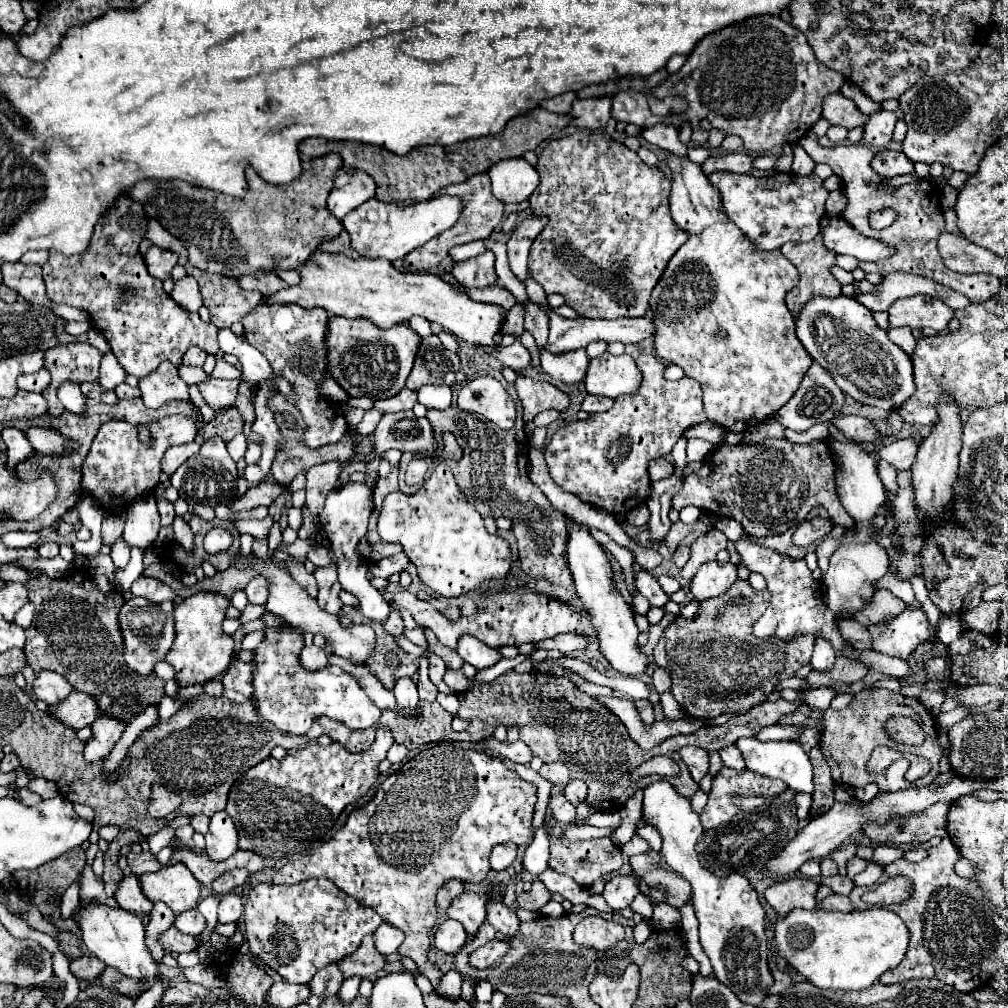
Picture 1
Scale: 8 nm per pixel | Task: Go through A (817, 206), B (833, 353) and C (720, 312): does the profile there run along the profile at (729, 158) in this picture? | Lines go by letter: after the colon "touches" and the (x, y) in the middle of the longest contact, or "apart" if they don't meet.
A: touches (727, 171)
B: apart
C: touches (703, 171)

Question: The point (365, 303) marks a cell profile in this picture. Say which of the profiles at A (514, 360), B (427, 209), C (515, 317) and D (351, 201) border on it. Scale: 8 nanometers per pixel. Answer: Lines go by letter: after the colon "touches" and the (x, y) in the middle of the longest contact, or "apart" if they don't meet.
A: touches (483, 344)
B: touches (377, 258)
C: touches (504, 322)
D: apart

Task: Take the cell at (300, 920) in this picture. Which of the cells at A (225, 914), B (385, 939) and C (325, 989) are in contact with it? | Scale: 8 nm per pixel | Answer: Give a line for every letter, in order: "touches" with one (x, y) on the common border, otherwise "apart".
A: touches (243, 907)
B: touches (378, 927)
C: touches (321, 970)

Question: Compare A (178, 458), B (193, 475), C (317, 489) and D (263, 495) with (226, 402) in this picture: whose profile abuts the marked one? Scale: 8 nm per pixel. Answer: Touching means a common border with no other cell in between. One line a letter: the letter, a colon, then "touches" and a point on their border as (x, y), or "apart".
A: apart
B: apart
C: apart
D: apart

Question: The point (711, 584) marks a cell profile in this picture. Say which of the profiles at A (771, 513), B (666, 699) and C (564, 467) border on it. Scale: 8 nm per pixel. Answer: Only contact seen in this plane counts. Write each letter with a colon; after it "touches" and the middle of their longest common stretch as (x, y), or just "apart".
A: apart
B: apart
C: apart

